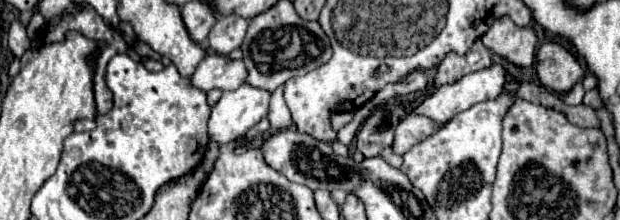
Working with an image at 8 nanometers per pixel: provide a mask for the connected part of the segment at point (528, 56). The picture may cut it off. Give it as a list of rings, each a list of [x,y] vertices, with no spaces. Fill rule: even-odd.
[[[510,17],[494,21],[482,43],[490,53],[506,59],[516,69],[528,69],[534,63],[536,33],[528,27],[516,27]]]

